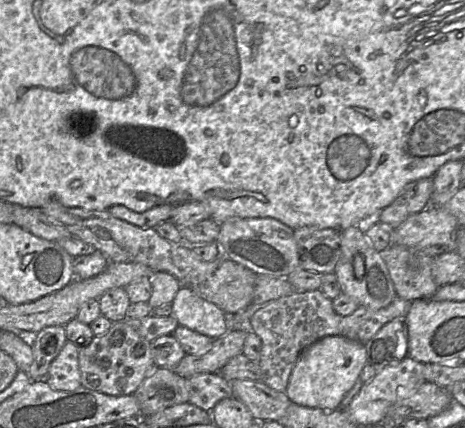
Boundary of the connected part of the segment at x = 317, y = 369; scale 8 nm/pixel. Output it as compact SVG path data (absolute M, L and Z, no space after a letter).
M337 335L323 337L299 355L285 393L291 402L300 406L338 410L341 400L359 379L366 363L365 344Z

